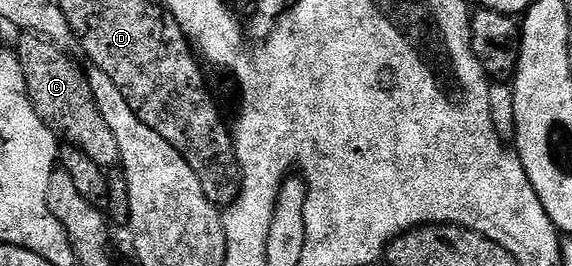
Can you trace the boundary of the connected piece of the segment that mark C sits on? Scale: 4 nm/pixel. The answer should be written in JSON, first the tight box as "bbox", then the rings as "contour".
{"bbox":[17,36,119,168],"contour":[[[23,36],[20,39],[20,42],[17,43],[19,59],[21,68],[25,72],[27,95],[37,116],[41,116],[43,123],[66,145],[76,146],[81,152],[85,152],[85,156],[89,156],[89,160],[93,160],[93,164],[104,168],[114,167],[119,162],[117,142],[113,140],[113,132],[109,132],[109,124],[105,124],[105,120],[93,100],[93,92],[87,83],[86,73],[82,69],[79,71],[78,64],[70,58],[72,55],[68,51],[59,49],[52,42],[47,42],[38,36]]]}

